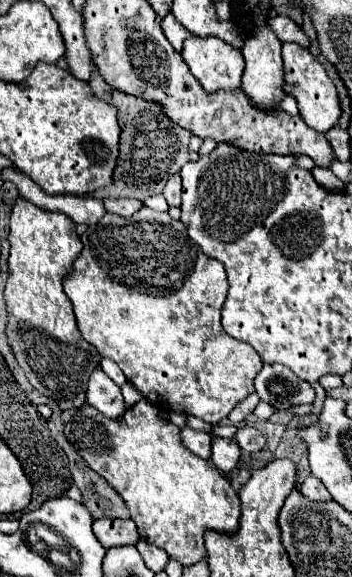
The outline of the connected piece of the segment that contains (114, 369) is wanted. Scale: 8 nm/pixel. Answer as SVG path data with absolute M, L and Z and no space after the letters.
M102 358L102 360L100 360L100 368L102 368L118 386L122 386L122 384L126 382L126 378L124 378L124 374L122 374L122 370L118 368L116 362L112 362L112 360L108 360L108 358Z

